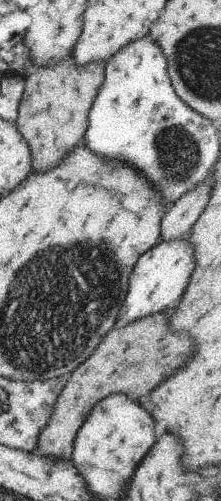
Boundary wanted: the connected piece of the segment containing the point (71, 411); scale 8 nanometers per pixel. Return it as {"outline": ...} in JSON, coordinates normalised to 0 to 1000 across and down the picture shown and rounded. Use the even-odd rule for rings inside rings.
{"outline":[[[719,621],[557,653],[498,657],[462,673],[430,701],[312,745],[321,752],[258,788],[240,824],[222,828],[204,856],[186,856],[149,902],[235,916],[317,916],[339,866],[421,808],[511,784],[665,788],[864,709],[864,681],[837,665],[765,665],[747,649],[756,633],[765,629],[747,621]],[[738,673],[756,673],[756,681]]]}

